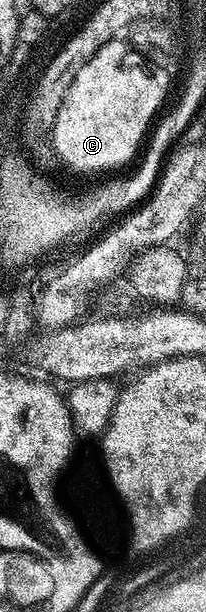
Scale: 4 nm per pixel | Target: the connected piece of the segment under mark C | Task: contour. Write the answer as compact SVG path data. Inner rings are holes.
M111 44L81 72L80 79L77 79L73 89L63 98L52 132L53 155L73 172L109 174L113 172L112 168L123 167L133 155L138 155L155 117L162 111L157 102L161 99L161 92L164 92L164 85L165 80L160 77L150 78L135 58L127 56L126 50L120 44Z

